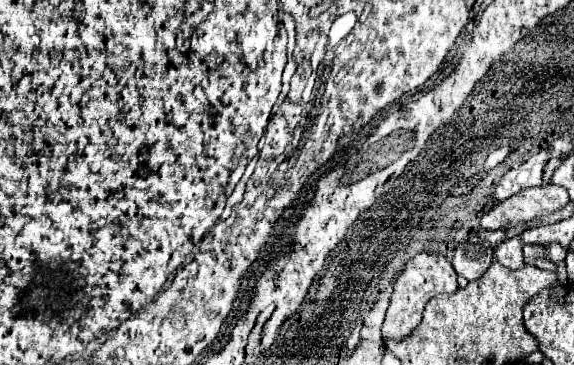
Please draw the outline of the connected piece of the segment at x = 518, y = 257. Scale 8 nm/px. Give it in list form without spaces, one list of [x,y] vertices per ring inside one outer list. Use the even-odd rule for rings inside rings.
[[[512,237],[512,239],[506,239],[504,243],[500,243],[494,249],[494,255],[496,255],[498,263],[508,269],[522,269],[526,265],[524,253],[522,253],[522,241],[518,237]]]

